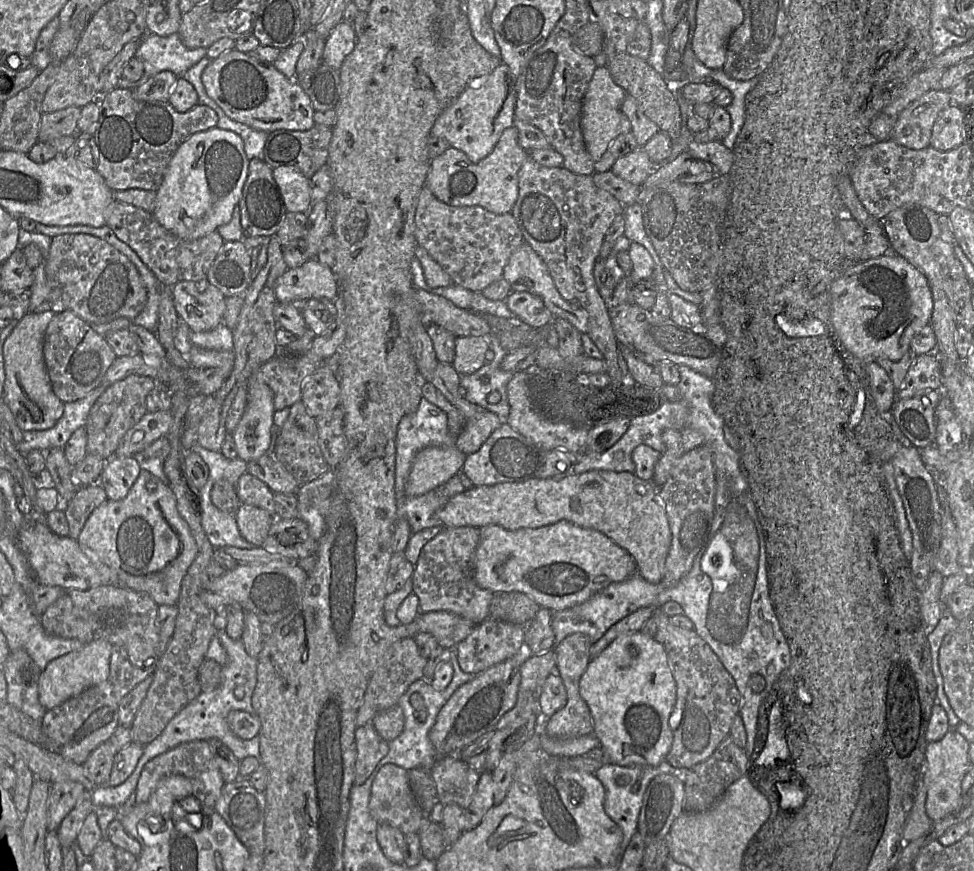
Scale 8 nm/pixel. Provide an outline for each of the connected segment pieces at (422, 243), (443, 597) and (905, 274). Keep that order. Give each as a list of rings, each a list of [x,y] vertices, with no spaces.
[[[424,187],[422,189],[418,198],[418,204],[415,213],[415,237],[418,246],[423,247],[427,251],[427,253],[441,266],[441,268],[450,276],[453,284],[466,288],[473,292],[481,292],[486,287],[502,278],[504,267],[508,263],[511,255],[516,251],[517,248],[519,248],[519,246],[524,241],[521,230],[519,229],[516,220],[511,213],[495,214],[481,206],[450,206],[437,199],[433,195],[431,190],[427,187]]]
[[[443,528],[423,546],[411,577],[412,593],[419,599],[420,613],[447,611],[468,619],[475,625],[489,617],[494,593],[480,588],[474,577],[474,556],[479,539],[478,528]]]
[[[889,252],[883,256],[869,259],[863,262],[851,264],[843,274],[830,286],[830,323],[839,337],[843,347],[854,357],[861,361],[876,361],[877,358],[887,358],[891,361],[900,360],[911,348],[913,337],[926,325],[930,325],[930,318],[933,311],[933,298],[929,283],[925,275],[903,257]]]

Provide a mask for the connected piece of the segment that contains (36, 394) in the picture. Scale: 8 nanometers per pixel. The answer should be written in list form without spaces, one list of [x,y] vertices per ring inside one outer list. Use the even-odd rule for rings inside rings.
[[[53,311],[39,314],[28,312],[19,320],[3,345],[5,368],[3,401],[23,431],[50,429],[63,415],[64,402],[53,391],[43,356],[45,332],[54,315]]]

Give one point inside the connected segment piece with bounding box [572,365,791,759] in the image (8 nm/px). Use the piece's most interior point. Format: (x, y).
(725, 594)

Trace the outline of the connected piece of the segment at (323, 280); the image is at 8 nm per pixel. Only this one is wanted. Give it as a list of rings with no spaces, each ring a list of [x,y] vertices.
[[[315,258],[298,268],[287,269],[275,283],[277,303],[300,305],[309,299],[334,301],[338,294],[339,286],[333,270]]]

